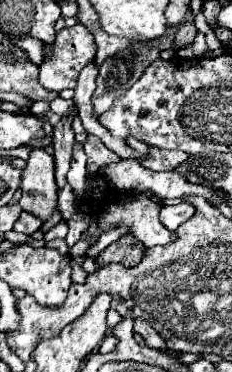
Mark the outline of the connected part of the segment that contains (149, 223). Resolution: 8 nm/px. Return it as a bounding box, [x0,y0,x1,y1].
[70,193,174,257]

